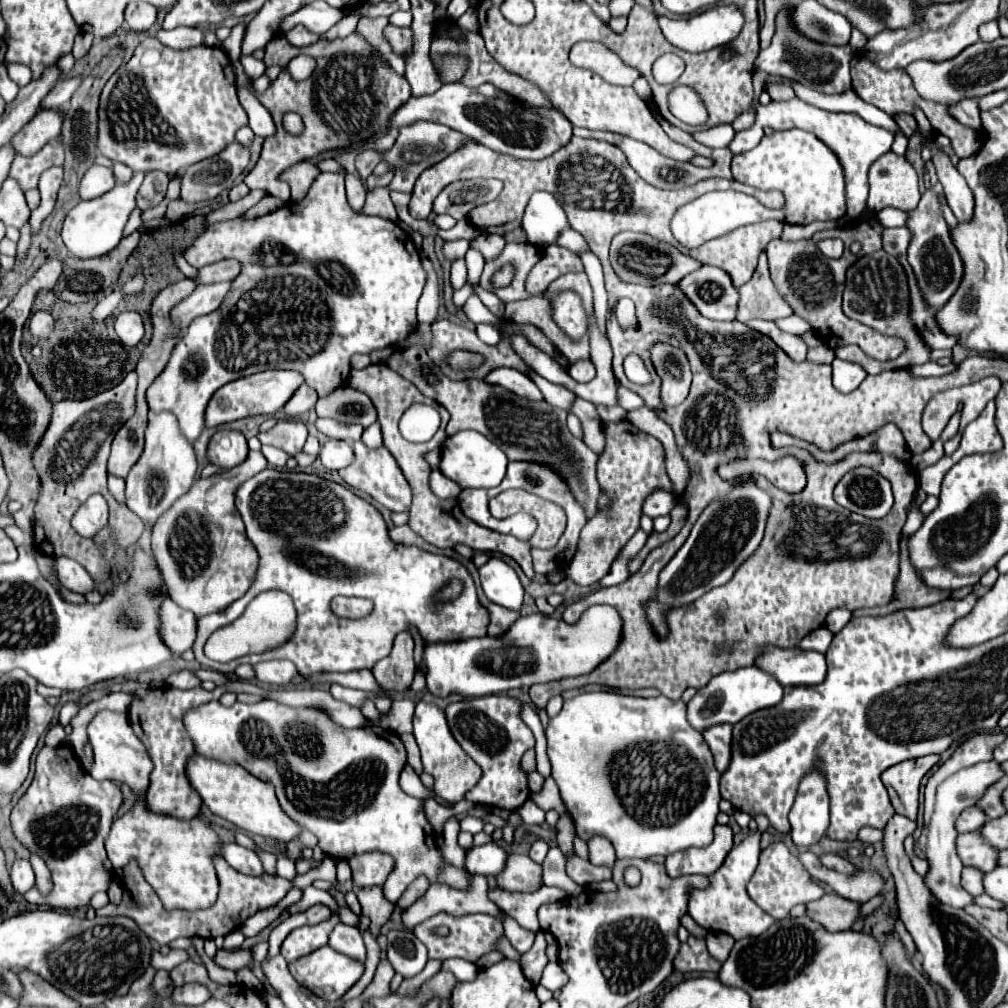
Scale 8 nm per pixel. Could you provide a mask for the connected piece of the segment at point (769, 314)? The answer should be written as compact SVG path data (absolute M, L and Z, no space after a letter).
M759 262L753 278L739 288L739 306L737 320L747 322L753 318L761 320L777 320L793 314L787 302L777 294L771 278L767 262Z

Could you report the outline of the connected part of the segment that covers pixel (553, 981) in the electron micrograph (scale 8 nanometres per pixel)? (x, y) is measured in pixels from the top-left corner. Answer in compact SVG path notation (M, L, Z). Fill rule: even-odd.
M547 964L543 978L541 978L541 984L551 992L561 990L567 984L567 974L561 970L559 964Z

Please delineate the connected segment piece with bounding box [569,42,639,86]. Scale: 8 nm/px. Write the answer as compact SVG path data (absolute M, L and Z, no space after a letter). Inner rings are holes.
M578 42L571 49L569 59L581 68L593 70L607 84L631 86L635 78L639 78L639 72L635 68L623 64L619 56L615 56L601 43Z

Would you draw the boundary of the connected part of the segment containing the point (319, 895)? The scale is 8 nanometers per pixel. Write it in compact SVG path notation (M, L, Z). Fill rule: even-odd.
M313 886L303 888L301 900L299 900L297 904L293 904L291 910L293 910L293 912L303 912L303 910L307 910L307 908L313 906L313 904L325 904L325 906L329 906L333 912L339 912L339 910L341 910L339 904L333 900L333 896L331 896L329 892L317 890L317 888L313 888Z

